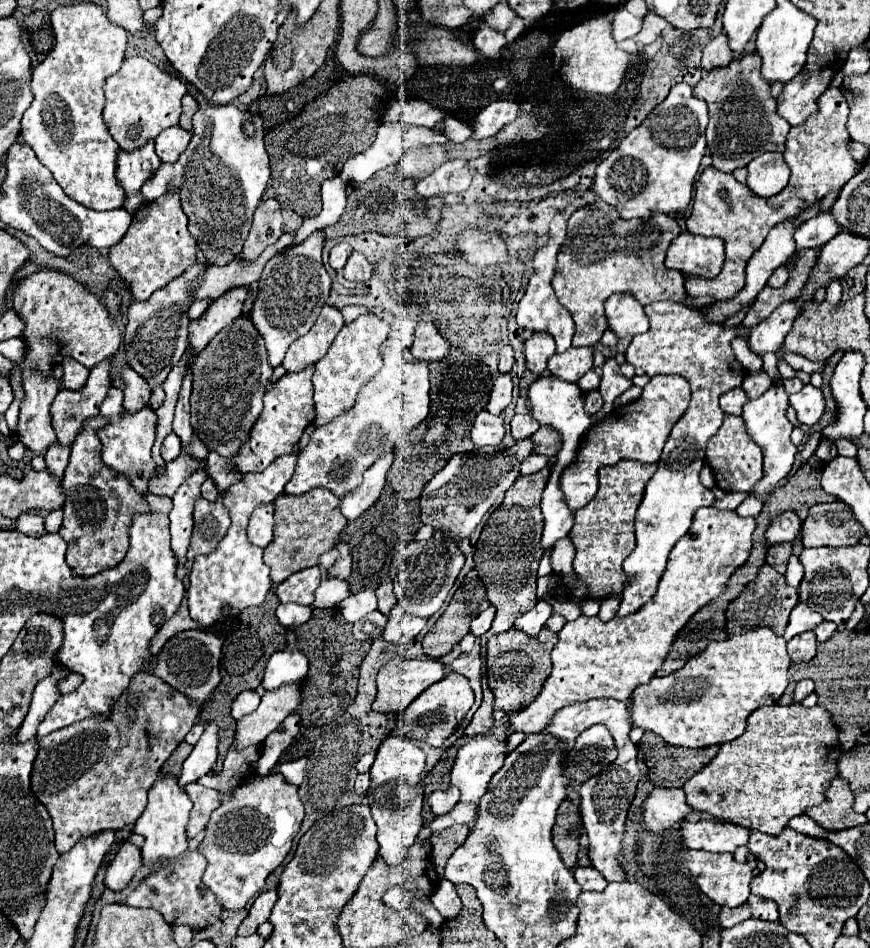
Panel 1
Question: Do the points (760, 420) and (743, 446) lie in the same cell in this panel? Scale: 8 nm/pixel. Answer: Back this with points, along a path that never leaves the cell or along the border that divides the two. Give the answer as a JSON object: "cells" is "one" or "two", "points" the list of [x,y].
{"cells":"two","points":[[741,416],[743,423],[746,425],[747,435],[754,440],[763,452],[763,478],[754,486],[753,493]]}

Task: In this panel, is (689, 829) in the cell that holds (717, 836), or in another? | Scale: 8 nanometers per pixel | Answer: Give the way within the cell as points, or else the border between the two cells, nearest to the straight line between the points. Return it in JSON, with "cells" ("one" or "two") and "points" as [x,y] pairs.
{"cells":"one","points":[[714,843],[700,840]]}

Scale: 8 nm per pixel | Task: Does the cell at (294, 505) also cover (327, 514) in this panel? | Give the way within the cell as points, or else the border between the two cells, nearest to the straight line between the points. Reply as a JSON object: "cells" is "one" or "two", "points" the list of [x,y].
{"cells":"one","points":[[310,508]]}

